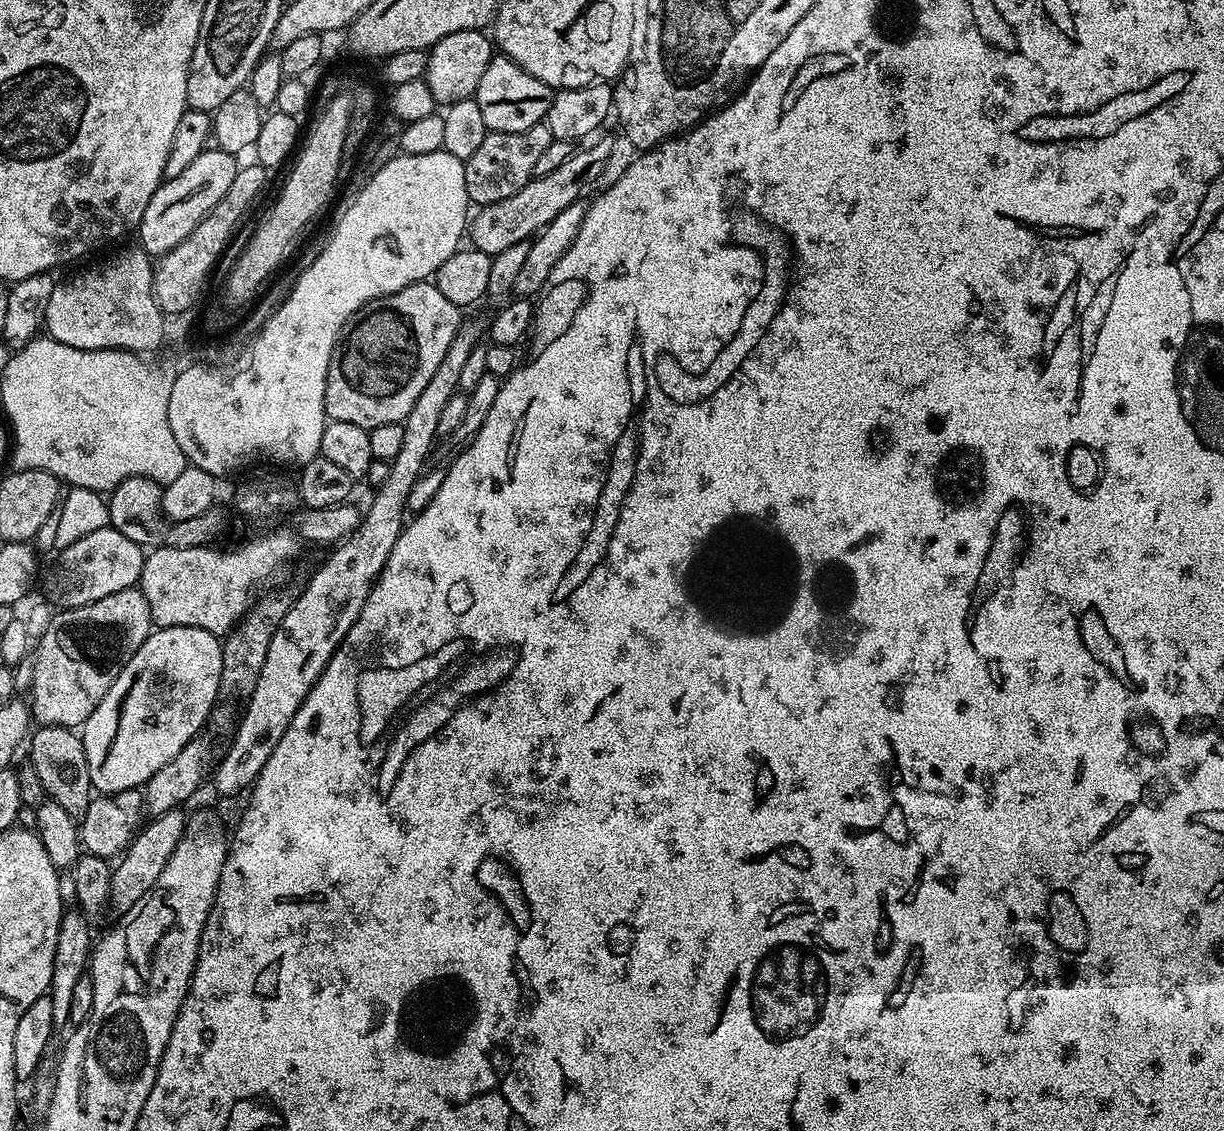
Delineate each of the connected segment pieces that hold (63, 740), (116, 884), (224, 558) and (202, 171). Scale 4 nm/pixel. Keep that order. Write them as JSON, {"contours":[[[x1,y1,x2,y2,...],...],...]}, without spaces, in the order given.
{"contours":[[[41,725,31,733,29,746,30,768,38,776,45,795,58,802,72,819,83,819,94,795,83,739,73,729]],[[176,809,174,811,167,811,158,817,153,817,148,823,133,837,132,842,125,849,117,864,113,867,111,876,111,898,112,910,115,910,115,915,121,916,129,912,134,903,142,898,146,891,154,886,154,882,158,880,158,875,162,874,162,869,166,866,166,862,170,858,170,854,174,852,174,848,181,840,184,833,184,828,187,824,187,815,183,809]],[[291,527,276,528,273,532,264,532,237,548,220,549,219,546,200,545,193,549,153,547,145,555,144,565,138,587,140,593,150,602,152,623,156,628,173,628,174,626,194,626,210,630,210,634,225,637,248,613,254,603,252,591,255,588,267,589,275,576,284,572,284,567,300,552,302,541]],[[212,146,198,154,198,158,194,158,194,162,190,162,190,166,178,174,178,178,164,180,160,188,154,190,154,198,150,198,150,206,146,206,146,214,142,214,138,229,139,247,153,258,165,256,174,250,174,246,185,240,194,226,198,226,198,222,202,222,202,218,206,218,206,214,210,214,218,202,222,202,222,194,230,190,230,182,234,182,236,177,236,160,233,153]]]}

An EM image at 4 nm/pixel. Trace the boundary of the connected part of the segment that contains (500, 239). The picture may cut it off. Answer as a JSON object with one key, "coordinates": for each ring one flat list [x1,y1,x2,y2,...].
{"coordinates":[[600,140,597,142,597,144,592,145,591,144,592,143,589,143,587,146,584,146,584,147,589,146,589,148,584,148,581,150,581,152,580,149,573,151,572,155,566,158,566,162,562,162,562,166,558,166,558,170,554,170,553,172,551,172,550,174,546,174,545,176,536,176,535,178,533,178,533,180,530,181,529,184,527,184,526,186,522,186,522,190,518,190,518,194,510,194,510,198,502,198,502,202,494,202,493,204,483,205,483,207,481,207,479,211,477,211,480,213,478,213,477,216,475,213,475,215,473,215,470,220,471,247,478,249,480,252,486,253,490,257,497,256,497,254,499,254,502,250,510,250,510,246,514,246,518,242,522,242,523,240,531,241,533,237,536,236,537,233,543,231,543,229,547,226,548,223,550,223,552,219,557,218,558,214,562,213,562,210,566,210,566,208,570,206,572,203,579,201,581,197,583,197,582,196,583,192,586,191,587,188,590,187,591,184,594,183,595,180,598,179,600,175,603,174,604,167,607,166,608,159,610,159,612,156,612,144,610,141]]}

